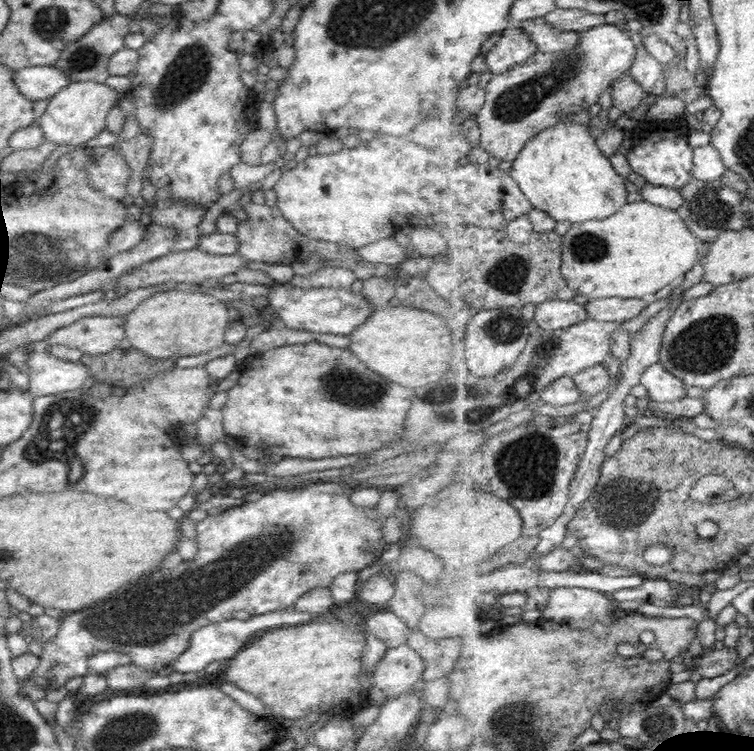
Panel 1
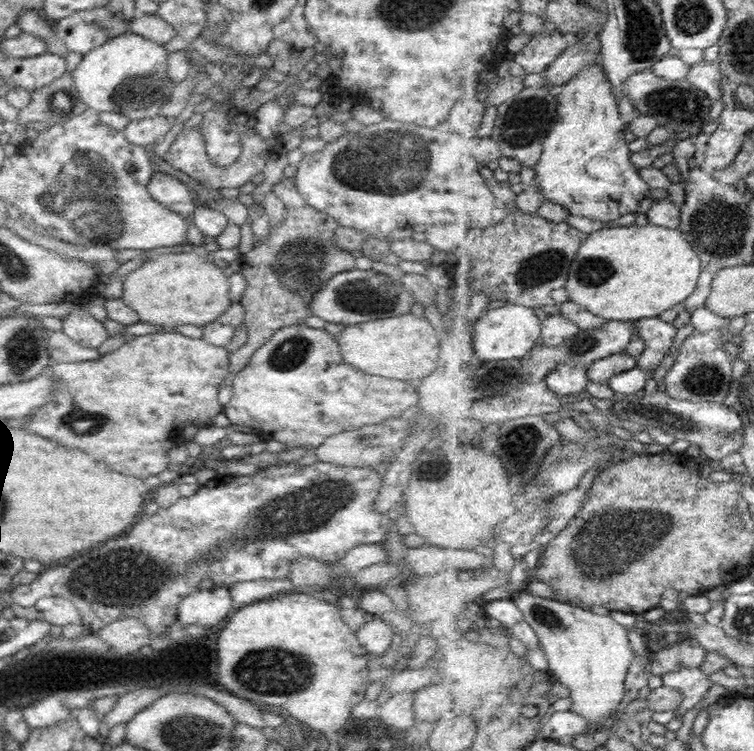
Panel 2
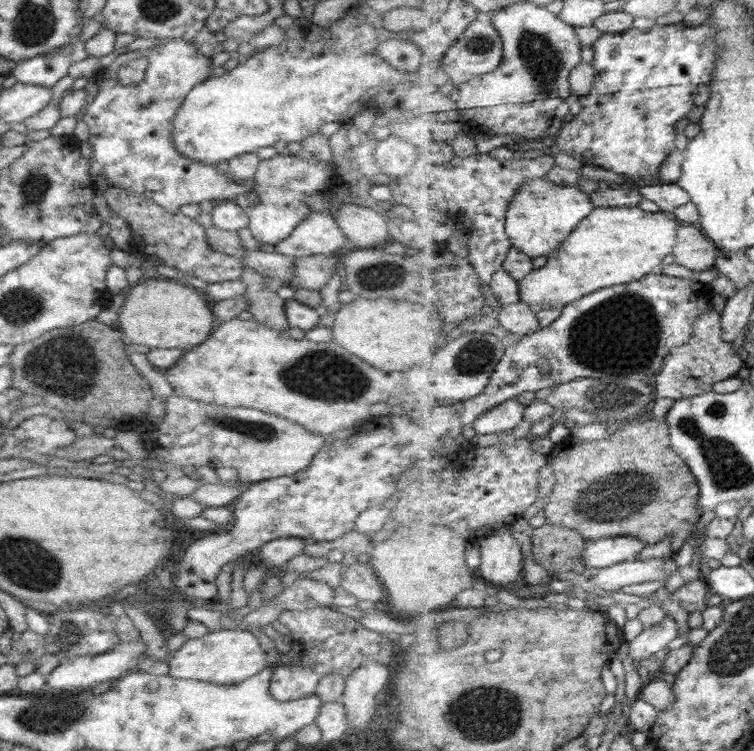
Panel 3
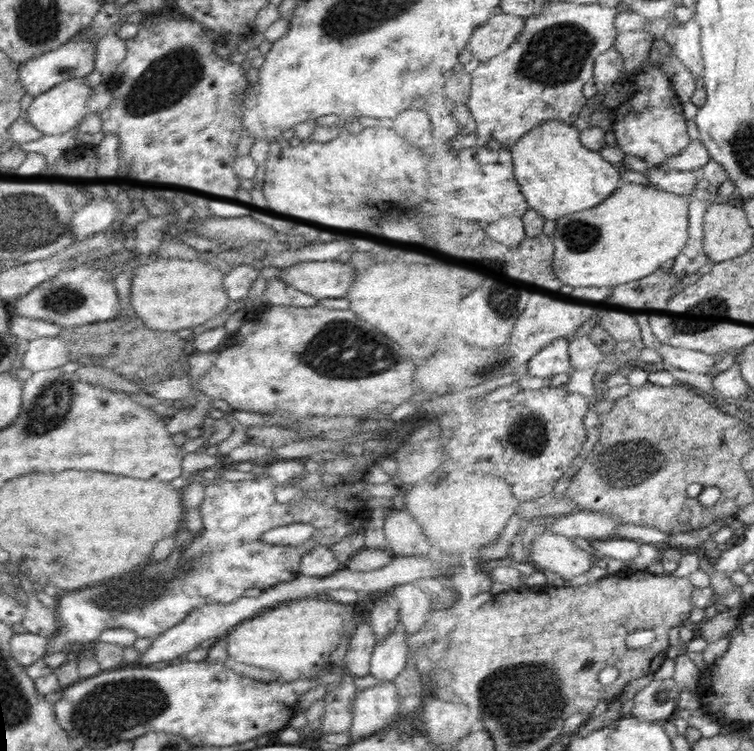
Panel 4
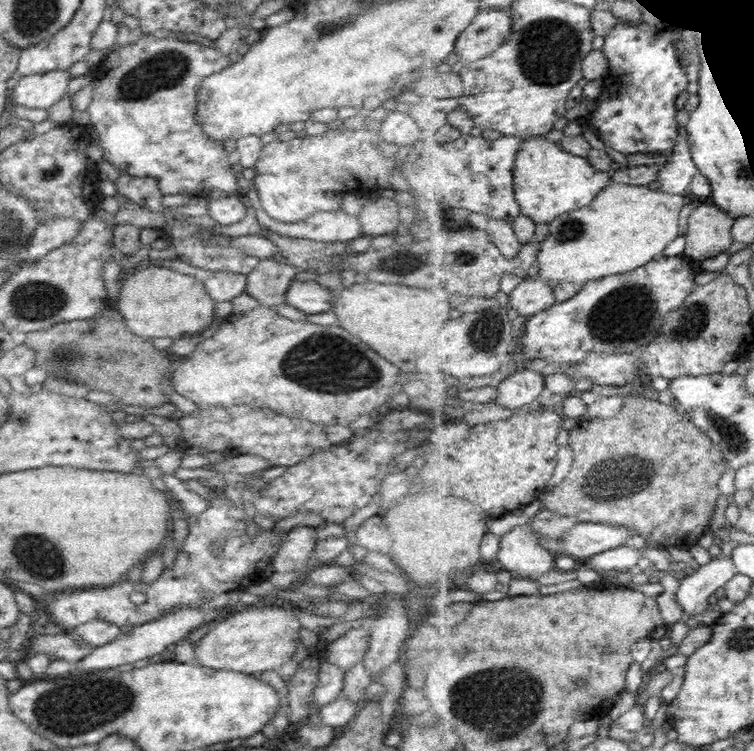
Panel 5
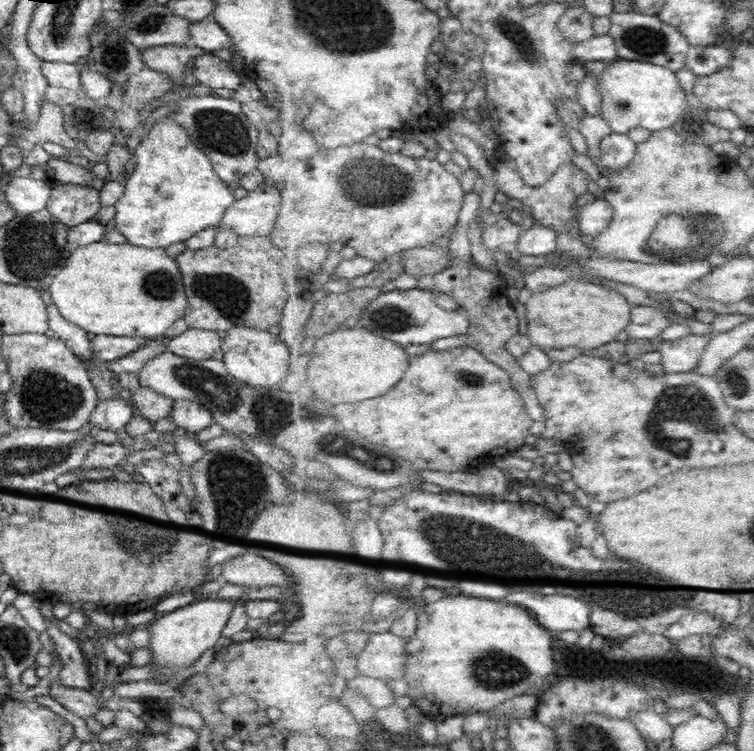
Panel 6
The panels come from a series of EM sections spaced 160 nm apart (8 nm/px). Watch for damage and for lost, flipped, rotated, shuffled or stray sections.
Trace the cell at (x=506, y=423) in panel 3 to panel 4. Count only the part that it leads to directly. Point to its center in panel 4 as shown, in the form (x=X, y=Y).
(x=555, y=360)

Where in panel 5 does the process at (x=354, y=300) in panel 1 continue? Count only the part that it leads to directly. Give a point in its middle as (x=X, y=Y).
(x=307, y=296)

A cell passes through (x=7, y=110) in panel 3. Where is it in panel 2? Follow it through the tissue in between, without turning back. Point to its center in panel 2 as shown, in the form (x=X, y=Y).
(x=127, y=76)

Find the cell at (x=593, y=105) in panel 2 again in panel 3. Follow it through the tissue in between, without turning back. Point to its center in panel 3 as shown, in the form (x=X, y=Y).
(x=543, y=215)

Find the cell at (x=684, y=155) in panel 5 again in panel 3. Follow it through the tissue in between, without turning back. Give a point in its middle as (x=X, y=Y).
(x=669, y=197)

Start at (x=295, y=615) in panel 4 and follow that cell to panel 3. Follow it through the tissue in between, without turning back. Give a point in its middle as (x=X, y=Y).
(x=225, y=657)

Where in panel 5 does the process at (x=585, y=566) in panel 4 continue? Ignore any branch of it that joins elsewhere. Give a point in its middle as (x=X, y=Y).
(x=521, y=554)

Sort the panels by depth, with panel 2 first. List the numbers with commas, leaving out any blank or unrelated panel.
2, 6, 1, 4, 5, 3

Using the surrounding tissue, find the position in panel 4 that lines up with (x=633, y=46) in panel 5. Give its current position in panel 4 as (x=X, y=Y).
(x=640, y=43)

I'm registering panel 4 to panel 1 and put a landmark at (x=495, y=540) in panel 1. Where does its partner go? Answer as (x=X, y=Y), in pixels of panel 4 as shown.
(x=491, y=508)

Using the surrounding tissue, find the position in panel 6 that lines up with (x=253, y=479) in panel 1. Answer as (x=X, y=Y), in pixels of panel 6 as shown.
(x=511, y=484)

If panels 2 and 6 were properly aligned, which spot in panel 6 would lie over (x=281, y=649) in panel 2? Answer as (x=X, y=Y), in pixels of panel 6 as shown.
(x=476, y=646)

